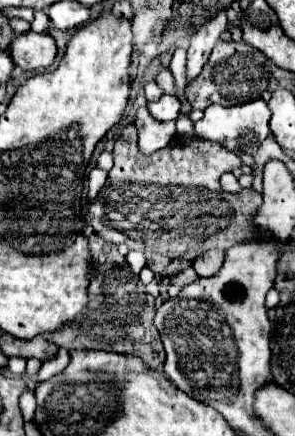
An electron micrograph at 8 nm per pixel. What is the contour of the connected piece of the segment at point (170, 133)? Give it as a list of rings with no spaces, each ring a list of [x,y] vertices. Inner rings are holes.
[[[141,107],[137,111],[135,127],[139,131],[139,149],[145,155],[151,155],[163,147],[169,145],[169,141],[175,137],[175,123],[161,123],[157,121],[147,107]]]

